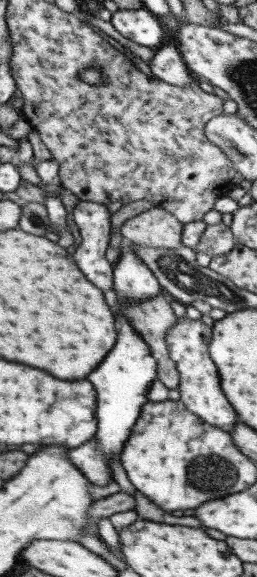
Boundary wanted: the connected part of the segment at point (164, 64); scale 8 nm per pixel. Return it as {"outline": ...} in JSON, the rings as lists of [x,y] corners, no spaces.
{"outline":[[[168,42],[153,49],[149,69],[155,78],[172,86],[188,86],[196,83],[174,43]]]}

